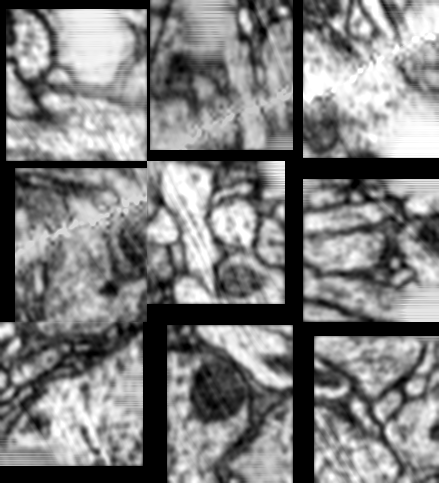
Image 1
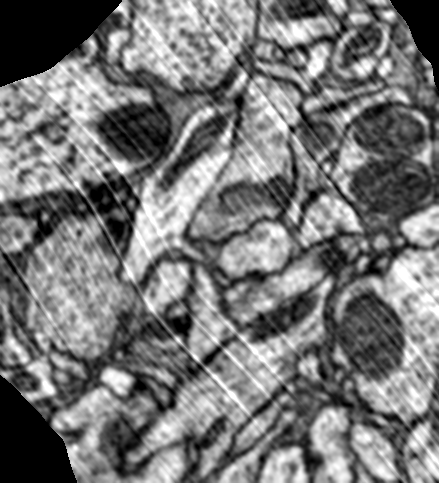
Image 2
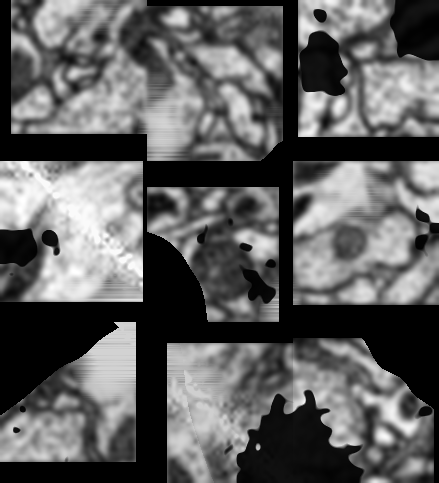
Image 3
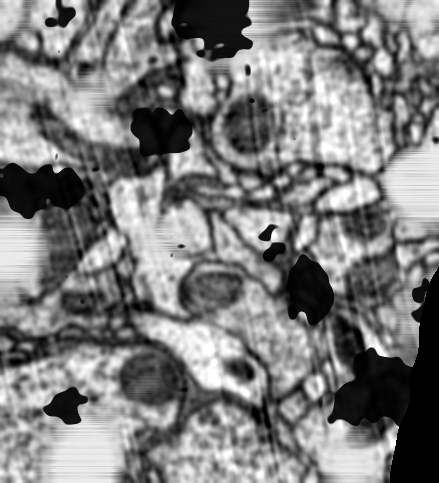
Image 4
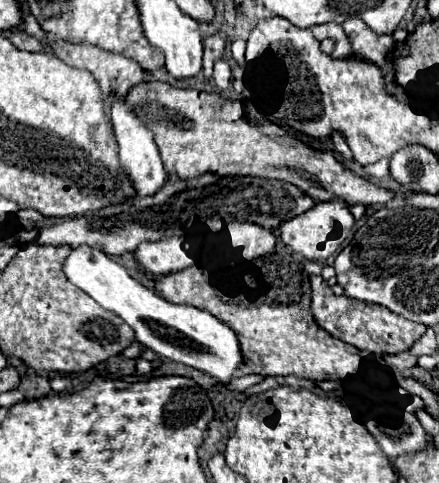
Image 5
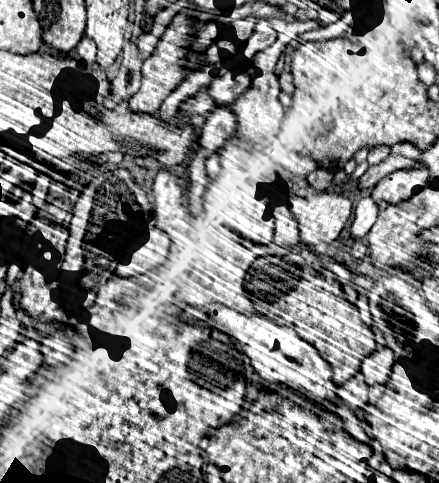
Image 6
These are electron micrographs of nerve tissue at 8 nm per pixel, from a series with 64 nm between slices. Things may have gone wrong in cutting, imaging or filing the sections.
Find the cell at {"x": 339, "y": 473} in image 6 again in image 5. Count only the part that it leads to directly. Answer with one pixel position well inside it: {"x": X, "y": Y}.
{"x": 298, "y": 447}

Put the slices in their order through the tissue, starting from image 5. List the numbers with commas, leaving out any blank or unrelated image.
5, 2, 3, 1, 4, 6

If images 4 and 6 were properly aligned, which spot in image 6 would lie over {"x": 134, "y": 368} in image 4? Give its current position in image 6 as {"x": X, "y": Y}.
{"x": 195, "y": 355}

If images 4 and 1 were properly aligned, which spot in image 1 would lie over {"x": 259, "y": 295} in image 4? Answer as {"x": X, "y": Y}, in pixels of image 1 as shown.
{"x": 327, "y": 317}

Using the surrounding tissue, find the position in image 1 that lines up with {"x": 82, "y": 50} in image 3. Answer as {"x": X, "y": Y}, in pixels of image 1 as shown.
{"x": 354, "y": 209}

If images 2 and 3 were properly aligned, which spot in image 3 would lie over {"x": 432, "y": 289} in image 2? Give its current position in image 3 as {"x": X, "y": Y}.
{"x": 100, "y": 127}

